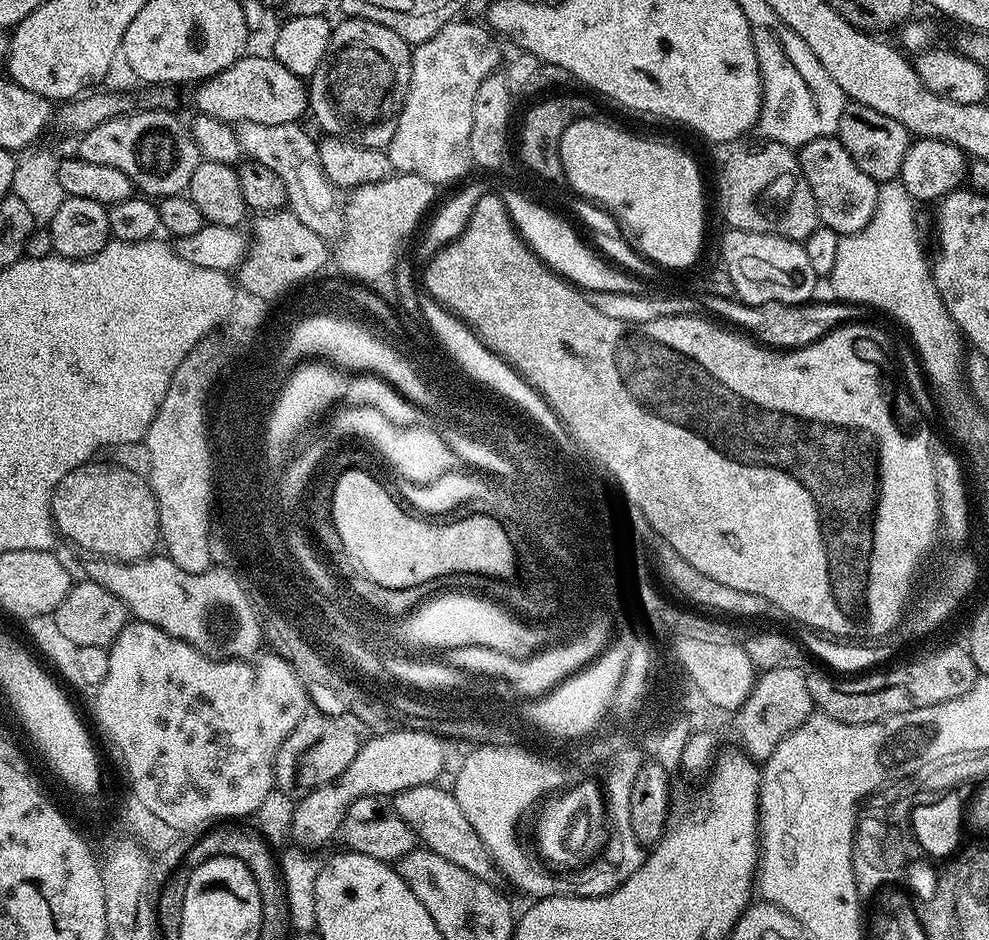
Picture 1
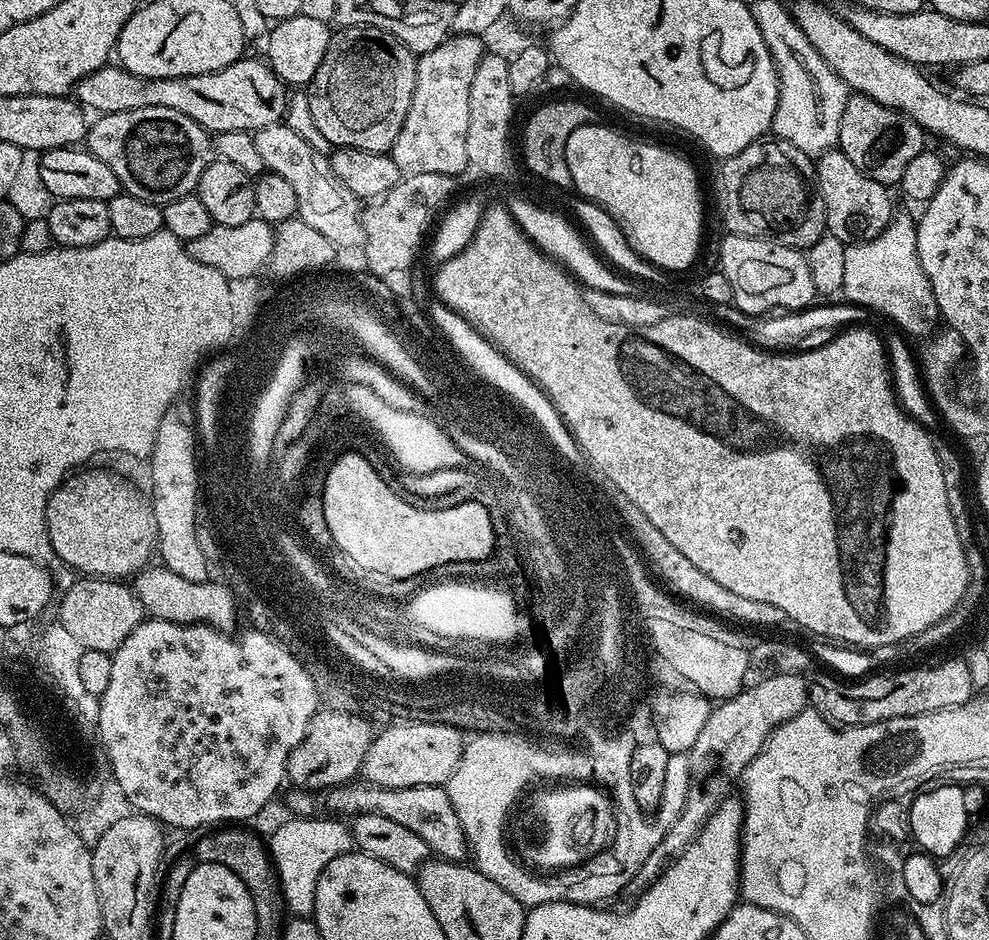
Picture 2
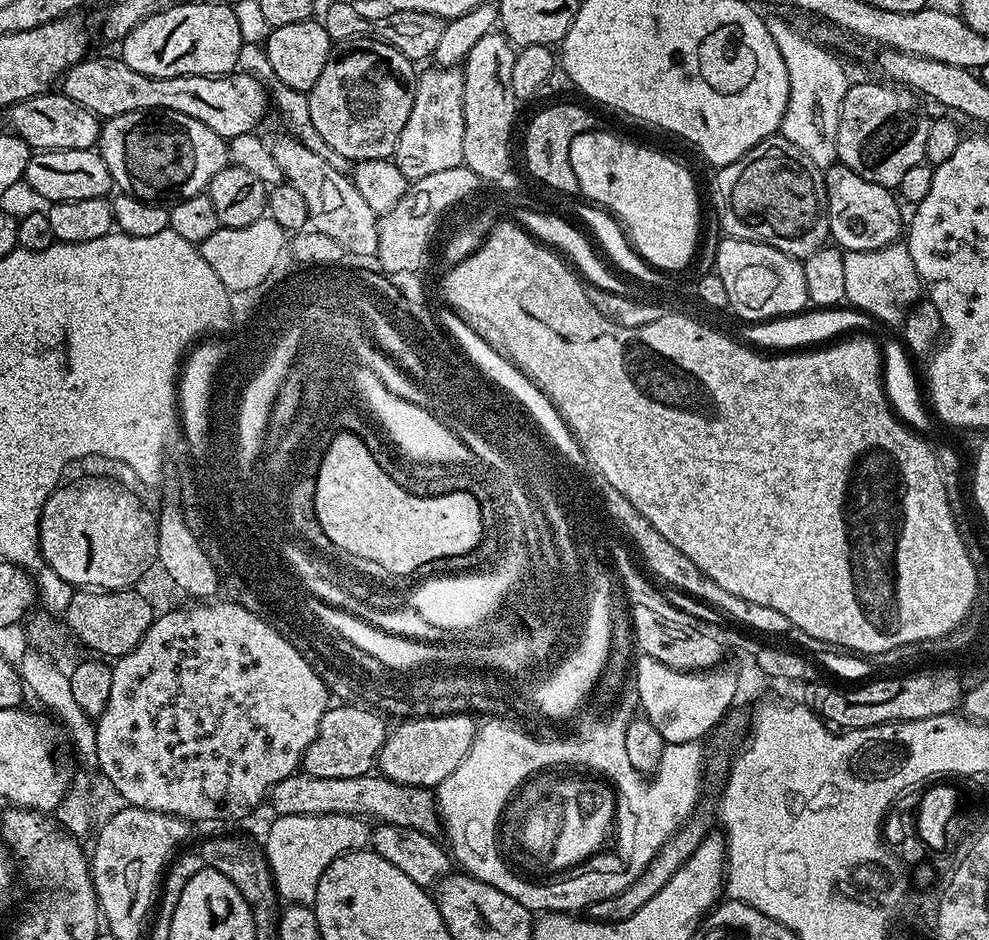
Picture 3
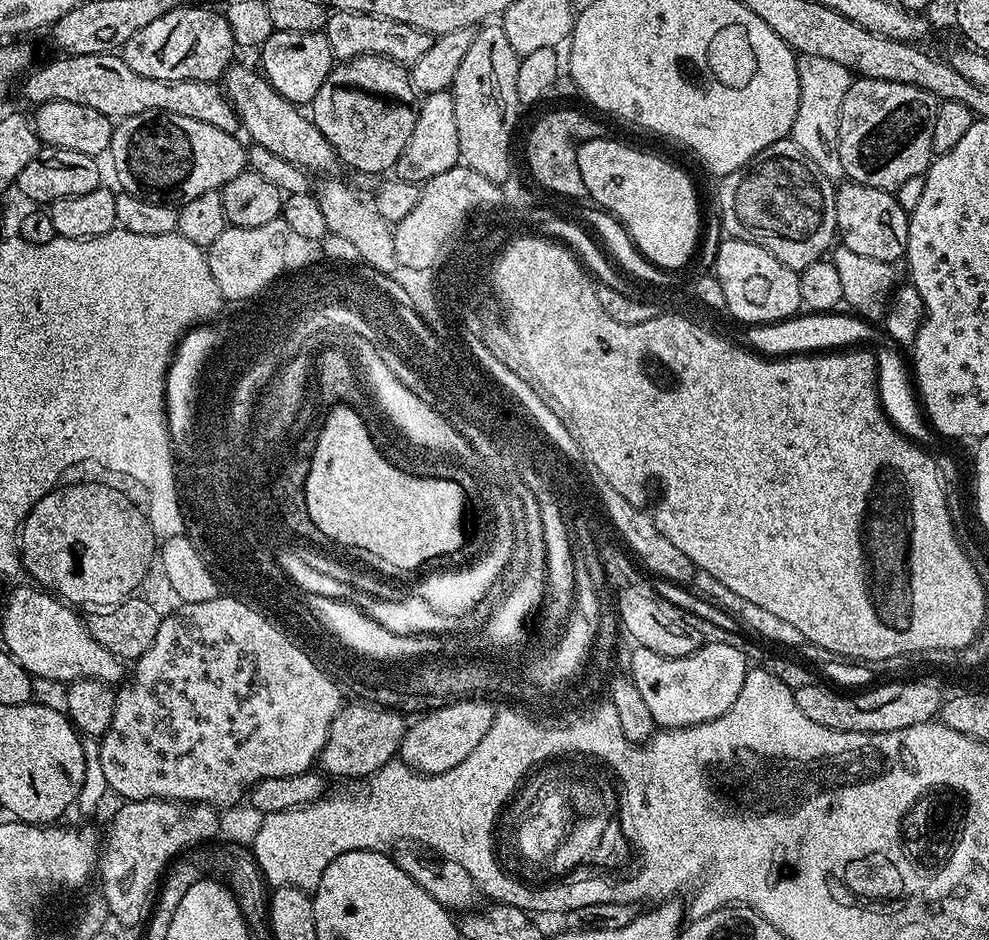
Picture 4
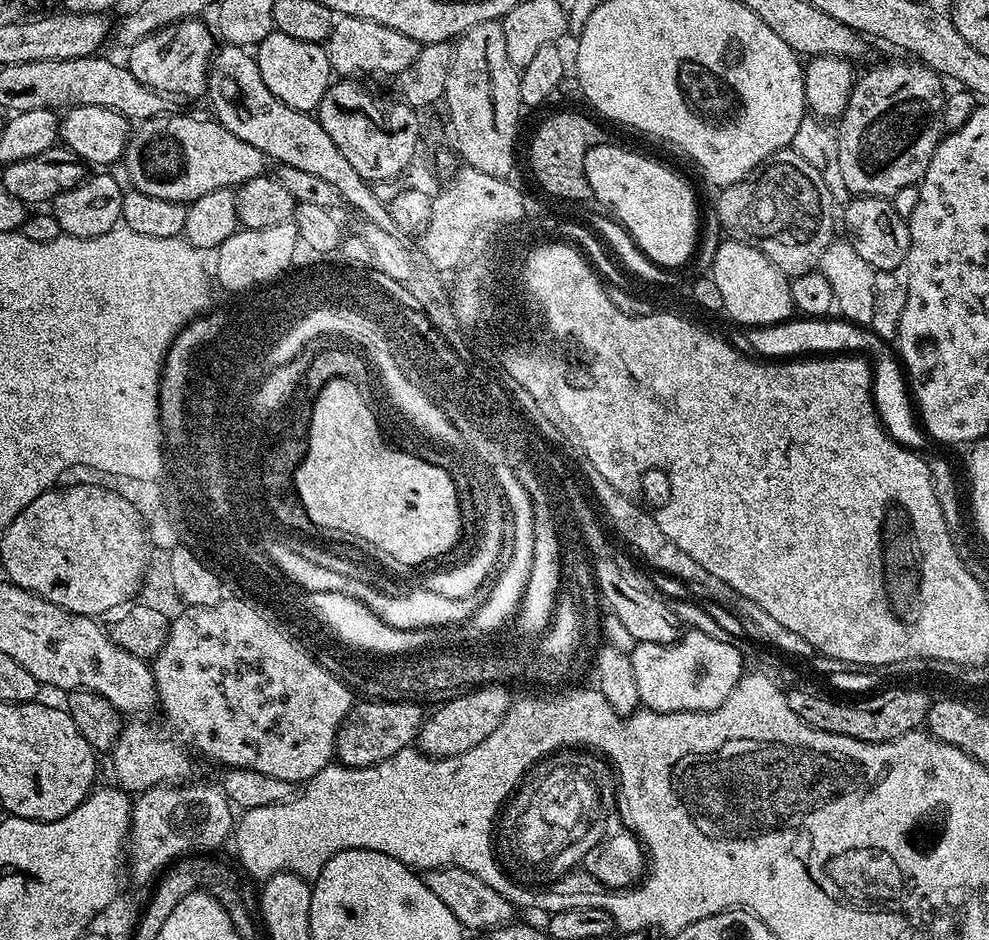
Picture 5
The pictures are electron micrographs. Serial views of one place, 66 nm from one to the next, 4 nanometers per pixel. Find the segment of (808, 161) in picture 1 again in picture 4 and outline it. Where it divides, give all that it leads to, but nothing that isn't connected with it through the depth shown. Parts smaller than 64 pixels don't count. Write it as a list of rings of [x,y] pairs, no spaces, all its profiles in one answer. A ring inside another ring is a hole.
[[[844,182],[835,189],[836,231],[847,251],[892,264],[908,251],[908,217],[889,189]]]

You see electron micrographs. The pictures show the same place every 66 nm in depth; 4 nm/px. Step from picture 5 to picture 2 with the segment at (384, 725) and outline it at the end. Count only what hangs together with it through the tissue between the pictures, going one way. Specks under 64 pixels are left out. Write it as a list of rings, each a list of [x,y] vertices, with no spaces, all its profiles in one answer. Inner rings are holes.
[[[319,709],[311,719],[303,741],[291,751],[287,762],[287,779],[307,791],[323,791],[353,781],[360,773],[366,752],[372,745],[374,728],[362,715]]]

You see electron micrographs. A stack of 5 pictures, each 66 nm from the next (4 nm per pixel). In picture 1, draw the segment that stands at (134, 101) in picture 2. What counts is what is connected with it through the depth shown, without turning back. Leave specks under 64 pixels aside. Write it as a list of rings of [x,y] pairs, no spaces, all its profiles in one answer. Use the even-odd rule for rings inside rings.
[[[245,54],[239,60],[235,60],[226,70],[219,72],[207,80],[199,81],[195,85],[196,93],[192,100],[196,103],[195,111],[202,116],[213,116],[222,122],[233,126],[239,126],[244,122],[262,122],[262,126],[282,126],[283,124],[295,124],[301,118],[300,115],[309,111],[308,90],[305,81],[299,76],[290,74],[282,62],[278,62],[275,56],[251,56]]]

